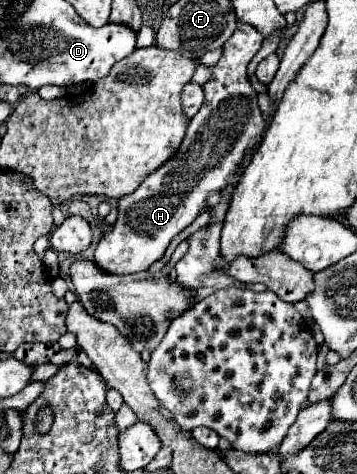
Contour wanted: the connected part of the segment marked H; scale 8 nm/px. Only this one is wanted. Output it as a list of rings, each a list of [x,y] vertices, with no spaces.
[[[237,24],[233,36],[221,48],[223,54],[221,54],[219,62],[211,68],[211,72],[215,74],[215,80],[211,80],[211,82],[207,82],[203,86],[205,104],[191,118],[185,140],[179,146],[177,154],[171,160],[167,160],[167,164],[163,164],[163,168],[149,174],[133,194],[119,198],[119,206],[117,206],[119,208],[119,218],[113,224],[111,232],[101,238],[101,242],[99,242],[97,250],[95,250],[95,264],[103,272],[111,272],[111,274],[117,274],[117,276],[137,274],[137,272],[147,270],[153,262],[161,260],[167,246],[171,244],[171,240],[179,232],[183,232],[207,208],[205,198],[211,192],[223,190],[227,178],[239,170],[247,150],[255,148],[259,144],[259,140],[263,136],[263,130],[265,130],[265,122],[263,122],[261,110],[257,106],[257,92],[253,90],[251,82],[247,80],[247,64],[257,54],[261,44],[263,44],[263,36],[259,36],[259,32],[253,26]]]

